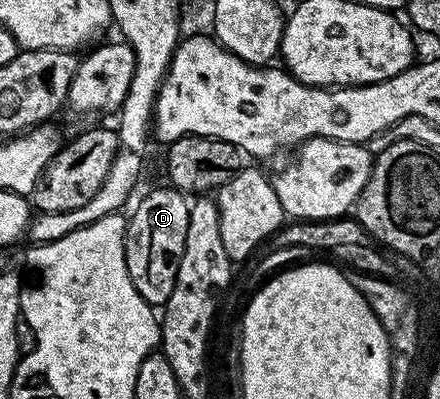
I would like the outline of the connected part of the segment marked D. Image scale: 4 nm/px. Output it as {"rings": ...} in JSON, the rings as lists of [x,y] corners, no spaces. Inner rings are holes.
{"rings":[[[164,187],[153,189],[136,206],[135,213],[127,220],[127,234],[123,238],[129,278],[137,294],[152,306],[166,305],[169,294],[173,294],[181,254],[185,254],[185,234],[189,234],[188,197],[175,187]]]}

